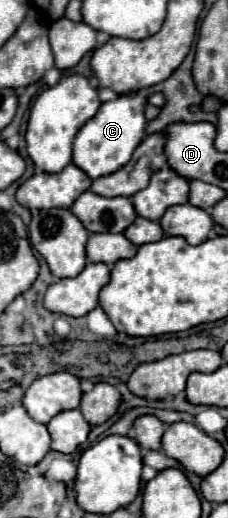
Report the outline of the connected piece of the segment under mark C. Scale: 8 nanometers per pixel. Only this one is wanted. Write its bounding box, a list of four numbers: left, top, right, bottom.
[73,95,147,179]

